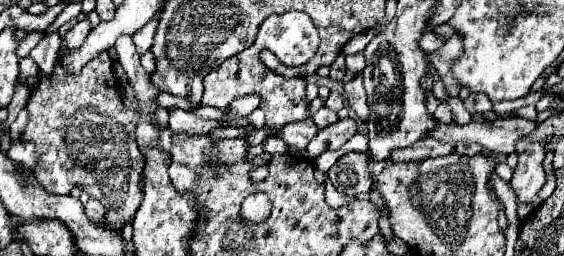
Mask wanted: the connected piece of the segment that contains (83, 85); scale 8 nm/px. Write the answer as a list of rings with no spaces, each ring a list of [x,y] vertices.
[[[100,53],[98,57],[88,61],[80,73],[68,73],[62,69],[60,63],[56,63],[54,73],[50,77],[40,75],[40,83],[30,95],[28,111],[30,111],[30,121],[26,125],[26,131],[22,133],[22,139],[34,141],[36,145],[38,163],[34,175],[38,183],[46,189],[46,193],[68,195],[74,185],[80,185],[90,197],[96,197],[104,203],[104,207],[108,209],[104,221],[110,227],[122,229],[126,221],[132,221],[142,201],[140,179],[142,179],[144,157],[136,145],[136,127],[140,121],[140,113],[126,109],[126,105],[122,103],[118,83],[112,71],[112,59],[108,57],[108,53]]]

